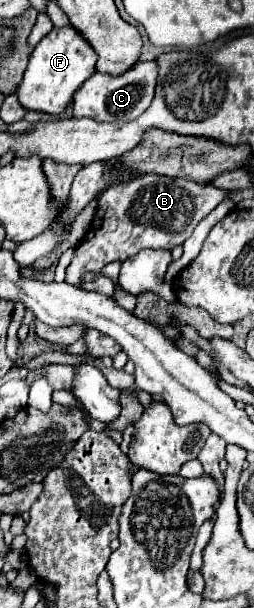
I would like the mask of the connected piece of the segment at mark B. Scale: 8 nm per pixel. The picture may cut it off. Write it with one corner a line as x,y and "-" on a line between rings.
143,174
127,184
119,184
119,186
105,190
99,196
99,208
97,208
95,220
89,232
75,248
75,256
67,268
67,282
81,284
83,272
101,272
105,264
115,262
115,260
123,262
143,248
173,250
175,246
183,246
183,242
193,234
195,226
225,198
229,198
229,192
213,188
211,184
193,184
193,180
169,178
169,176
159,176
159,174

